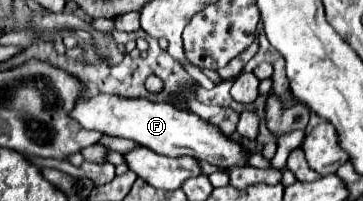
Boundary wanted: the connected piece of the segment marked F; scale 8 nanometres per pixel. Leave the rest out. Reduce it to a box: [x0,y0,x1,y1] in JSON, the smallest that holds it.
[71,95,249,167]

